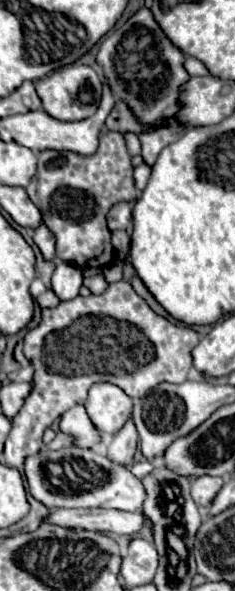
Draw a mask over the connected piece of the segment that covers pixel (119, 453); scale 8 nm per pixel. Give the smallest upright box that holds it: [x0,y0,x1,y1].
[107,418,137,466]

